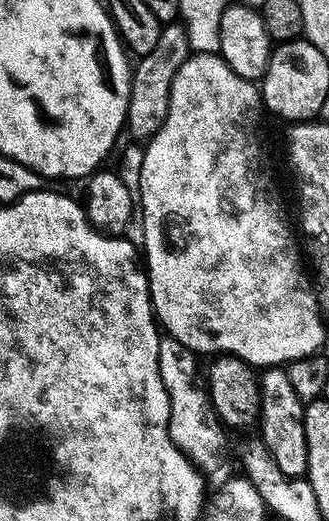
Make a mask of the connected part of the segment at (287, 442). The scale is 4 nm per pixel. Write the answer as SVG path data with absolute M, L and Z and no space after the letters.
M281 367L268 368L260 376L259 382L261 384L260 442L265 444L265 448L271 453L275 465L279 465L283 474L292 479L300 479L309 470L305 404L297 396L295 389L291 389L291 381Z

